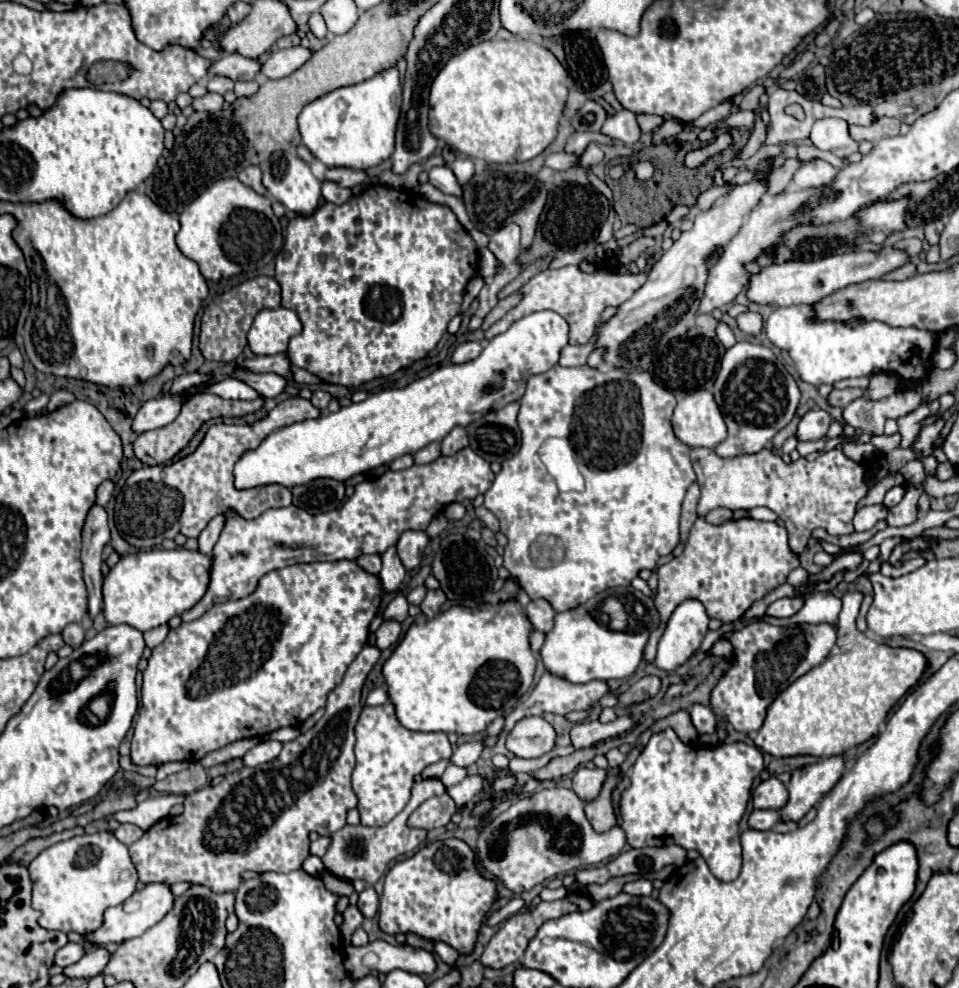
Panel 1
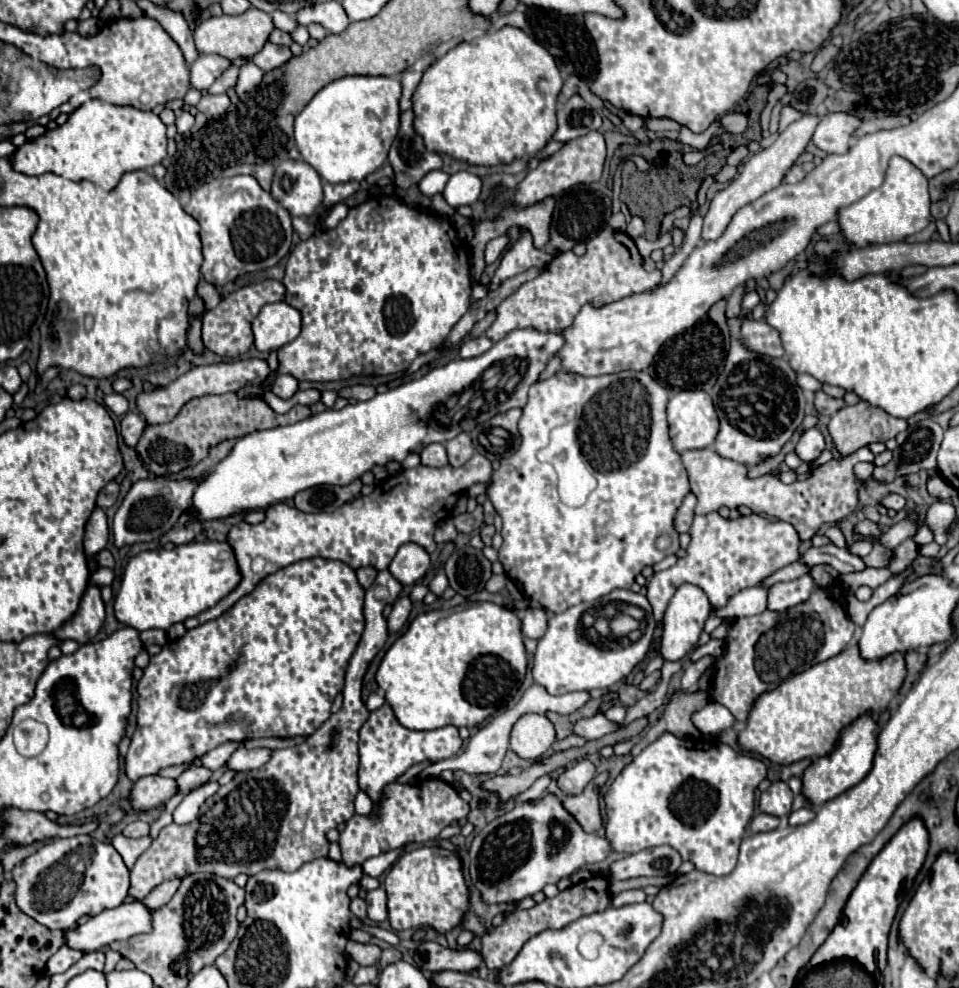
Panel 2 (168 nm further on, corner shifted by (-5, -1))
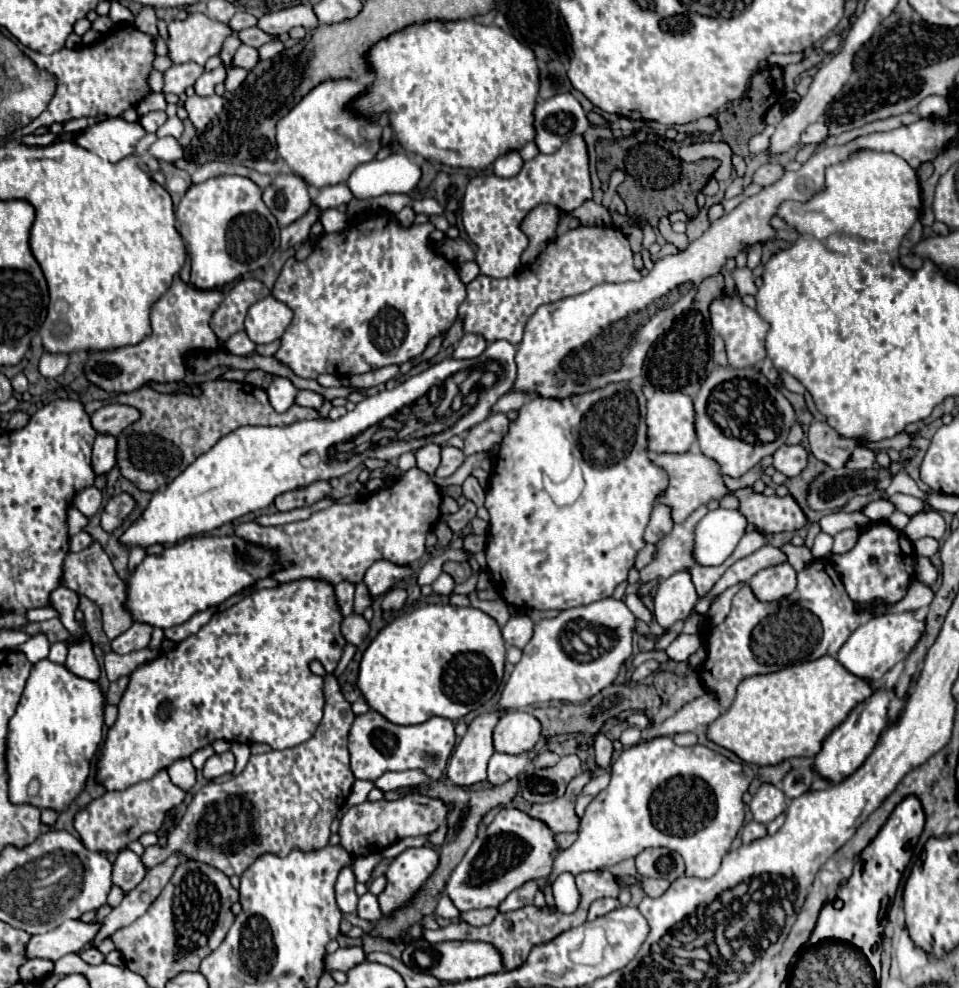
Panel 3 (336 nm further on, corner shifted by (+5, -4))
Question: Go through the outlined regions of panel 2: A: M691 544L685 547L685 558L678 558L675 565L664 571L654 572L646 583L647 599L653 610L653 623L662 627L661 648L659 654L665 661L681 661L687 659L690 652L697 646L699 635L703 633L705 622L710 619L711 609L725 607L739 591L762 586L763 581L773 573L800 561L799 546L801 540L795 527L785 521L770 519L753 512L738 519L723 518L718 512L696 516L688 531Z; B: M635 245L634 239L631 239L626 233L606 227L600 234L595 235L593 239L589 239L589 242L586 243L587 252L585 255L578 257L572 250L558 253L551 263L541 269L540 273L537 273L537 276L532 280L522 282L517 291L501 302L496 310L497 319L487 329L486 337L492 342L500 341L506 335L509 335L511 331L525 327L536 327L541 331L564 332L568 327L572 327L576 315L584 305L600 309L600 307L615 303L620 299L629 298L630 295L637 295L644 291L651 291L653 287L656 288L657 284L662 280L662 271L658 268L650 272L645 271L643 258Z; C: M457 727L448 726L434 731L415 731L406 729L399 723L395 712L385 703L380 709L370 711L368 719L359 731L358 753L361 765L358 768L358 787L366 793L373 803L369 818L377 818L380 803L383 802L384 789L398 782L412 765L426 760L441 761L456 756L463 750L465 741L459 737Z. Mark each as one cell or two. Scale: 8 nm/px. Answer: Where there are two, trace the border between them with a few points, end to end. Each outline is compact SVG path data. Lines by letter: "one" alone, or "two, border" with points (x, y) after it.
A: two, border (712, 608), (707, 597), (696, 584), (685, 582), (674, 592), (664, 610), (662, 627)
B: one
C: one

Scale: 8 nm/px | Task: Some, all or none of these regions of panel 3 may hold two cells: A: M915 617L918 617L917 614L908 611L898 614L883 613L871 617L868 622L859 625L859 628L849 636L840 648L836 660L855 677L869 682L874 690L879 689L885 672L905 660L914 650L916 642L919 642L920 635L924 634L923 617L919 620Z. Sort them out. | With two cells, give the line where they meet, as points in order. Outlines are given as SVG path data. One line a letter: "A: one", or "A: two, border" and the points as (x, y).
A: one

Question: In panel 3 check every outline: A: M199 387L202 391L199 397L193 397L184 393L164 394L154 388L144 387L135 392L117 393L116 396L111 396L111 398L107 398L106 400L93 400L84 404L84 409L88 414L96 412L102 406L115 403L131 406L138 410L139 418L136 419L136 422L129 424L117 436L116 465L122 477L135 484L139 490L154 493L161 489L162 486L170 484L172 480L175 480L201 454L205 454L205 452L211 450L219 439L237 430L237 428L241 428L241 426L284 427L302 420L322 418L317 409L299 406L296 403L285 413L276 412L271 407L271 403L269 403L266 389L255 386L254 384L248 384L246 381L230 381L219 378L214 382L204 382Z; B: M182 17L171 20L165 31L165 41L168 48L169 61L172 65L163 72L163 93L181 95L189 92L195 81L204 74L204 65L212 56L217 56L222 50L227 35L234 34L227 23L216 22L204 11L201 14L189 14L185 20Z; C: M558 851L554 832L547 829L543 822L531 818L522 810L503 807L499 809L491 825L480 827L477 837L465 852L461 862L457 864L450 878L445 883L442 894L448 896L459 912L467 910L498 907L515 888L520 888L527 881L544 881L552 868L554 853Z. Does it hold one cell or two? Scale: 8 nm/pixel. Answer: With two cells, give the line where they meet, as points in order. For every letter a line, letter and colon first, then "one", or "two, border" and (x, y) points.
A: one
B: two, border (172, 65), (189, 60), (203, 66)
C: one

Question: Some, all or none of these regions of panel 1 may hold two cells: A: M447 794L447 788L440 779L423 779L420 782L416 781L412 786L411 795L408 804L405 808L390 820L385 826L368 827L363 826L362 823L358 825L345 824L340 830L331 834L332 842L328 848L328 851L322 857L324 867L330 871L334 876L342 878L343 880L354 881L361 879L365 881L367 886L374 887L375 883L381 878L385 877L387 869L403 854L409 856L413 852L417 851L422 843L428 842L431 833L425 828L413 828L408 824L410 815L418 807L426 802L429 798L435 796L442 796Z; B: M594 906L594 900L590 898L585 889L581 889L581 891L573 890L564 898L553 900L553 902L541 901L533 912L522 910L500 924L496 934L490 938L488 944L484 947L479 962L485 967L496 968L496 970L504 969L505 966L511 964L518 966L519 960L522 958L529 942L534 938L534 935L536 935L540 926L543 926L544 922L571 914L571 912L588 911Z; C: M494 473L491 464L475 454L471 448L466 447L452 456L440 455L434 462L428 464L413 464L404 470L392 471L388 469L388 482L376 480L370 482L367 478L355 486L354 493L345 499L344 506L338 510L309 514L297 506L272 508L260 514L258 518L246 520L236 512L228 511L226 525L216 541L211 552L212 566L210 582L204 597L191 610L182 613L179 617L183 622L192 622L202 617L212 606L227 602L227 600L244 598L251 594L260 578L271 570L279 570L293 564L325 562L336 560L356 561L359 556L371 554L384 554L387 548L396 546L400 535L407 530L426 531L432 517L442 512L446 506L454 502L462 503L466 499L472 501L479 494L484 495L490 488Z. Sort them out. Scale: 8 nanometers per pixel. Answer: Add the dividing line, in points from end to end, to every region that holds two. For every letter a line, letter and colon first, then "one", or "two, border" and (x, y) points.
A: one
B: one
C: one

